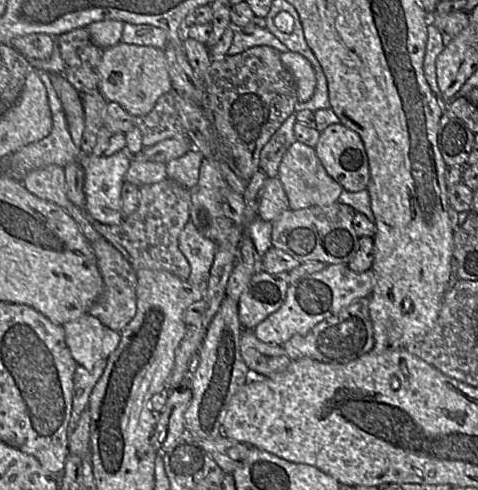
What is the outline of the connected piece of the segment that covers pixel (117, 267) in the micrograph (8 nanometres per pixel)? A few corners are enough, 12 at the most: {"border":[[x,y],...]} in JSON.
{"border":[[103,237],[103,291],[88,313],[121,332],[136,314],[136,269]]}

